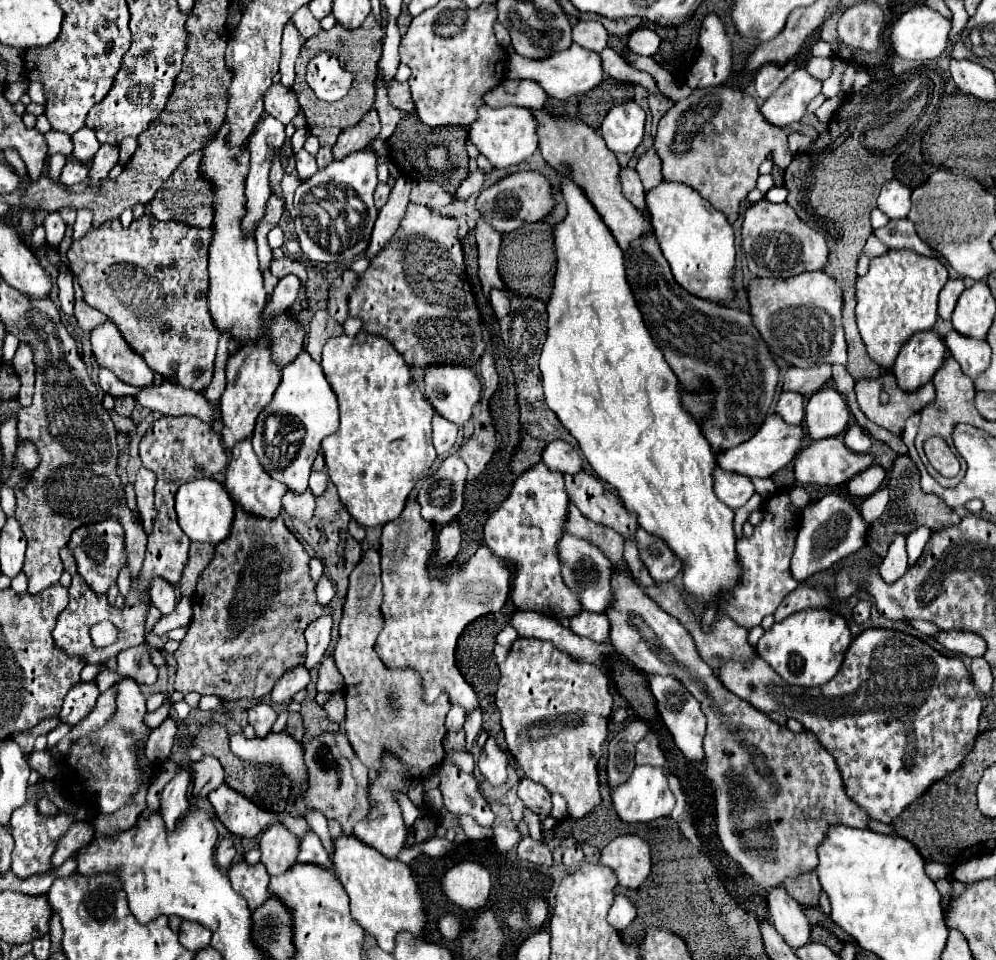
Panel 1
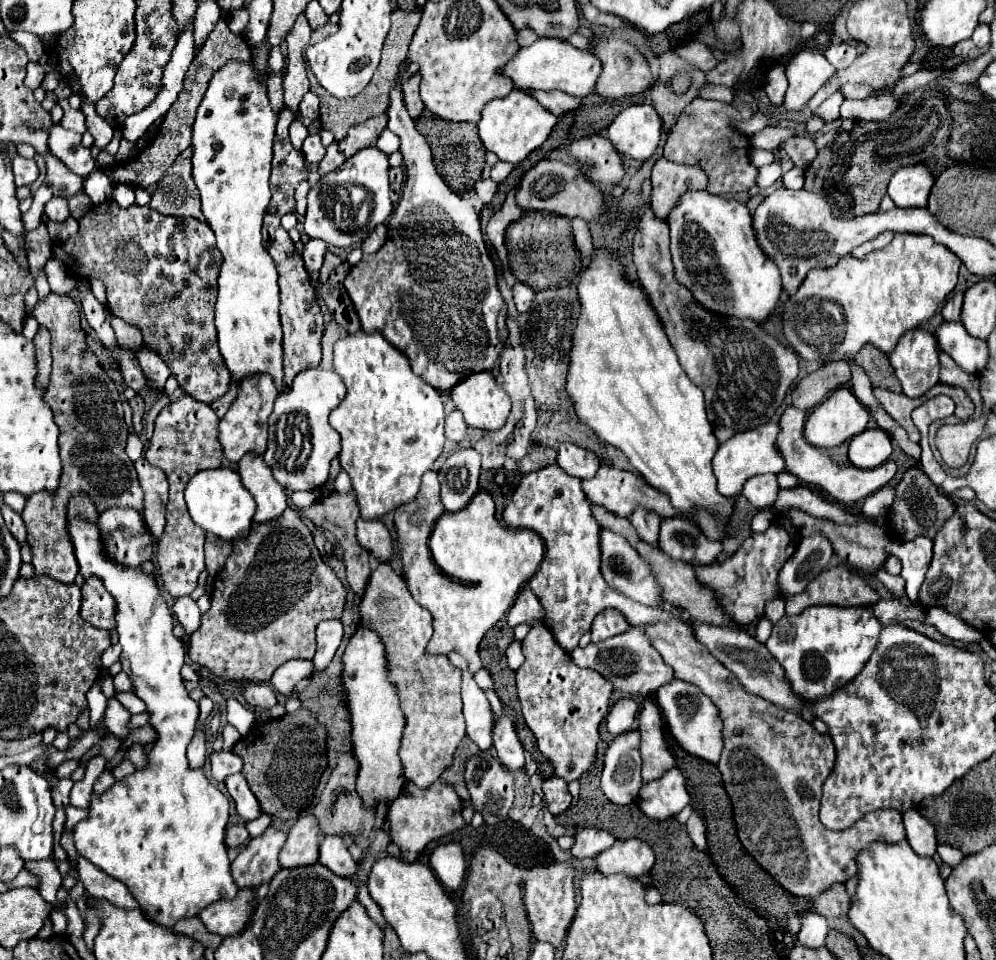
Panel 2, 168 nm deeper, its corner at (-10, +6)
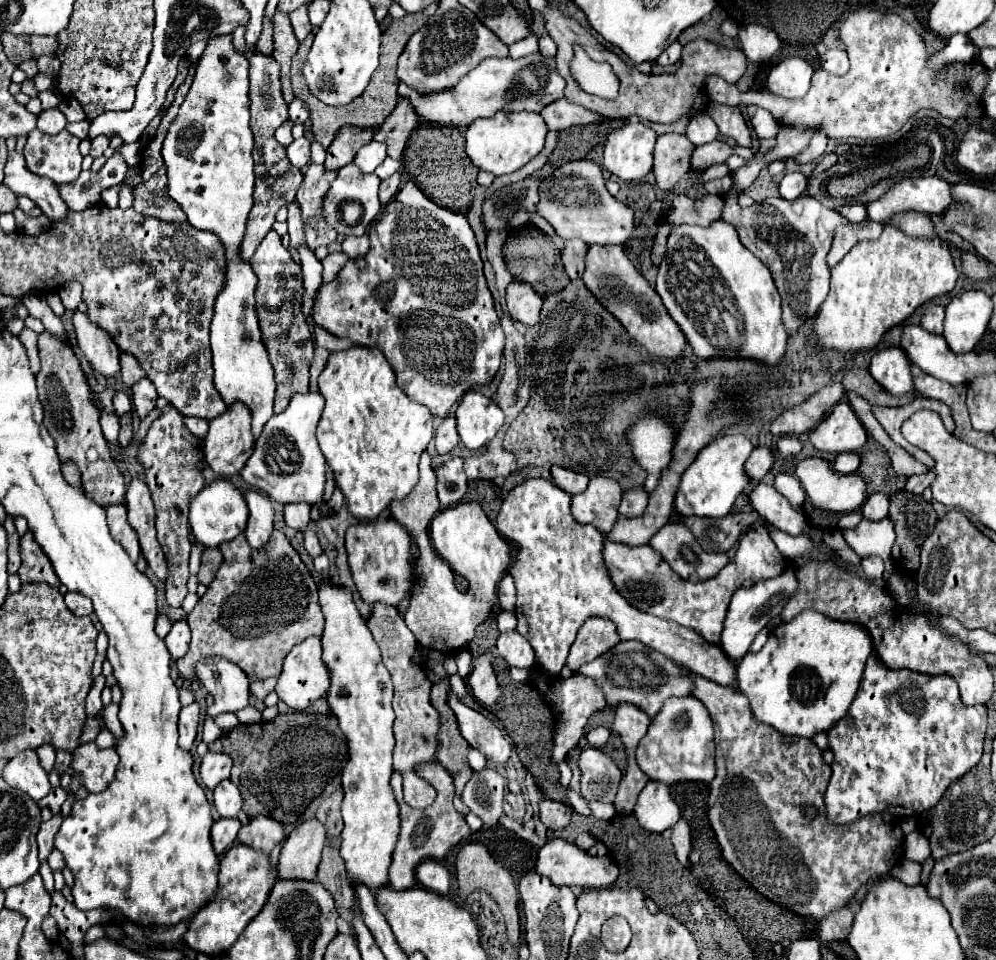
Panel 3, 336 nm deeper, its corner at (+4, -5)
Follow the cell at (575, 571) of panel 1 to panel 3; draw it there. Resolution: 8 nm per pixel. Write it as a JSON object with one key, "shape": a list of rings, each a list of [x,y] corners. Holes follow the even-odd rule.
{"shape":[[[754,526],[748,534],[740,540],[740,546],[734,558],[712,578],[700,582],[686,582],[682,580],[666,562],[664,558],[654,552],[650,546],[626,546],[618,542],[604,542],[604,564],[614,588],[638,610],[664,618],[674,620],[680,626],[696,630],[706,642],[718,644],[722,634],[724,616],[728,612],[728,604],[732,594],[742,586],[744,580],[764,580],[782,574],[786,568],[784,556],[778,552],[776,544],[772,542],[770,534],[762,526]]]}

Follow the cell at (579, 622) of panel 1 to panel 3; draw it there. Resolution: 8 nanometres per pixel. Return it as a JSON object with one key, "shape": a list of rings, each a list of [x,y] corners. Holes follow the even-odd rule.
{"shape":[[[588,618],[582,628],[578,630],[578,636],[570,648],[568,654],[568,666],[576,670],[578,666],[594,660],[598,654],[604,654],[612,646],[620,642],[616,626],[610,620],[602,618]]]}

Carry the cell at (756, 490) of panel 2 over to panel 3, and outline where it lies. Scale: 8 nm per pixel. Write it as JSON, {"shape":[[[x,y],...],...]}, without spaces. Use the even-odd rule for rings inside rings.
{"shape":[[[760,482],[750,494],[748,494],[750,506],[754,512],[758,512],[762,518],[774,522],[774,526],[782,532],[788,532],[792,536],[802,534],[802,526],[806,526],[806,518],[802,512],[792,510],[792,506],[786,502],[782,494],[778,494],[772,486]]]}

